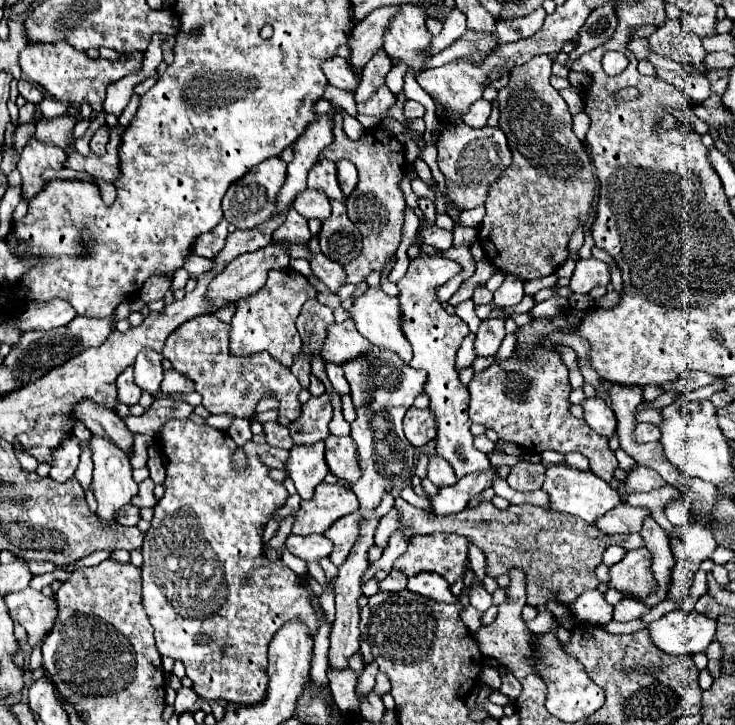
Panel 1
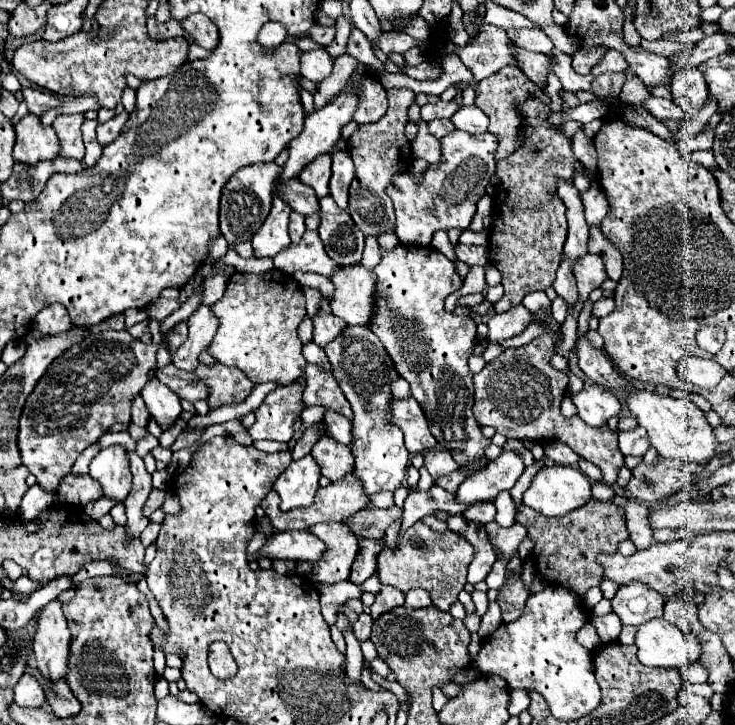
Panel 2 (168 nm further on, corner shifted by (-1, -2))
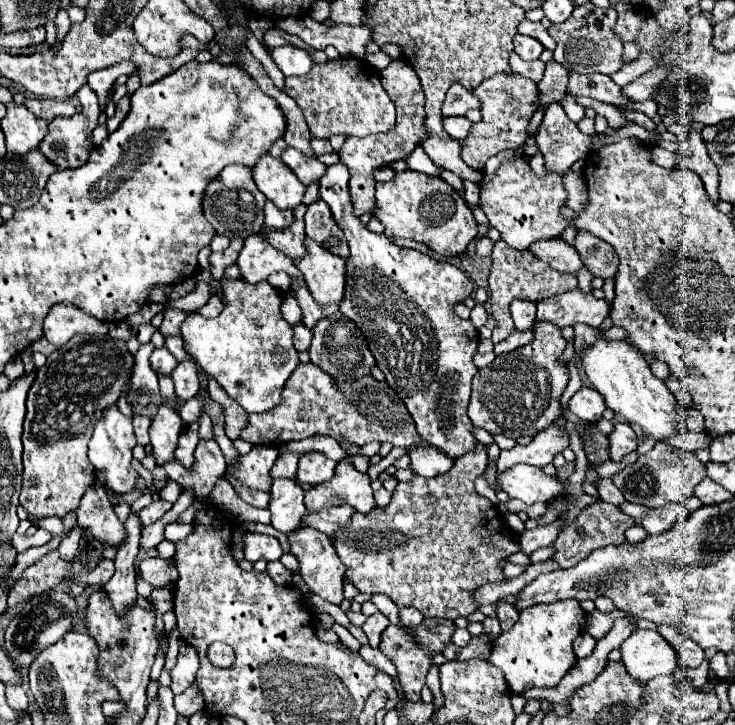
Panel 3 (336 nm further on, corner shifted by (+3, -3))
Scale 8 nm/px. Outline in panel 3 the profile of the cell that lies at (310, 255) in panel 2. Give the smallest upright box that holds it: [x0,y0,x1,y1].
[259,221,305,259]

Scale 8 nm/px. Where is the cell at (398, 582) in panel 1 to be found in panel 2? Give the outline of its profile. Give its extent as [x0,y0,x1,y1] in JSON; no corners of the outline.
[371,584,405,618]

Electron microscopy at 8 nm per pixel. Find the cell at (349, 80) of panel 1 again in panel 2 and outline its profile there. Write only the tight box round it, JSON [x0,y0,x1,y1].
[301,50,333,82]

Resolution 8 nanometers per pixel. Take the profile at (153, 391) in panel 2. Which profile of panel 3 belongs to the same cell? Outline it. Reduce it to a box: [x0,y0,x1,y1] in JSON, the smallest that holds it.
[149,405,183,465]

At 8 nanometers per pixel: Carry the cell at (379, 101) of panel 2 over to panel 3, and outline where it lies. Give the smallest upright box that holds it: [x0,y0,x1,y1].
[283,57,395,139]

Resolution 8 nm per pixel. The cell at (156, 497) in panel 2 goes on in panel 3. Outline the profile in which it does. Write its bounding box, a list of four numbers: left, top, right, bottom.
[141,499,173,525]

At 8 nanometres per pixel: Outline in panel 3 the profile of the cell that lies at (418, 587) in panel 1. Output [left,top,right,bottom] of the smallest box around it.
[399,607,423,629]

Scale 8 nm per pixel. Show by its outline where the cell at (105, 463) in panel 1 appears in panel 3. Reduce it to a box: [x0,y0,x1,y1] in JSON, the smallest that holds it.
[89,405,139,493]

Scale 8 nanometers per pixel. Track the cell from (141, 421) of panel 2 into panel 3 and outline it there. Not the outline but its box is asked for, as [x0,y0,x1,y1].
[133,417,149,447]

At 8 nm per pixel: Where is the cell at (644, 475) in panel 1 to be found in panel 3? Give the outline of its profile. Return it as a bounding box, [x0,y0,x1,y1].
[613,441,705,507]

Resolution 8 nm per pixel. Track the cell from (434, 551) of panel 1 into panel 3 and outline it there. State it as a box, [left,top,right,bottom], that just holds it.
[331,443,521,621]

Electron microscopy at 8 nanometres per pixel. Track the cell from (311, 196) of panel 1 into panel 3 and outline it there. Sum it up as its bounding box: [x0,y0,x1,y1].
[251,153,305,209]

